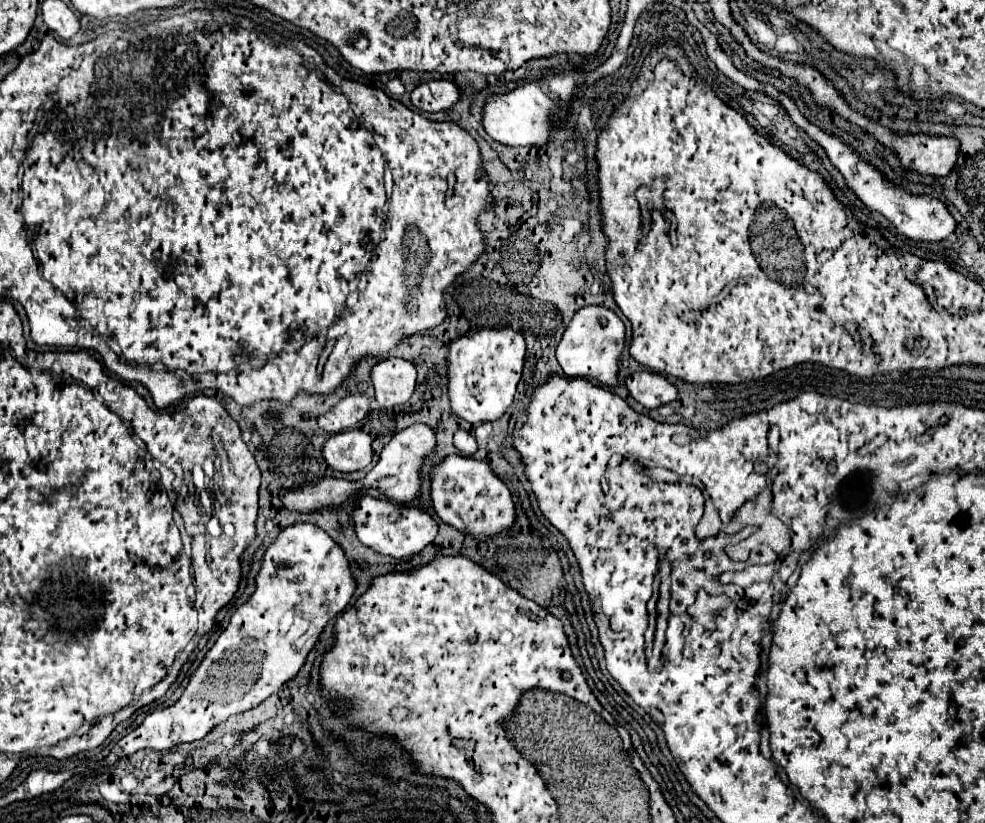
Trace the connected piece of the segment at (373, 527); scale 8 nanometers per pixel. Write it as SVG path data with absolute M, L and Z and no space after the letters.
M388 504L388 506L356 506L354 510L356 534L362 544L374 548L380 554L388 554L394 558L406 558L418 554L426 544L430 544L438 532L436 522L418 508Z

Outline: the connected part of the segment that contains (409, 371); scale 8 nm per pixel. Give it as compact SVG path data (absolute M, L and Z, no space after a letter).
M386 358L372 368L372 386L382 408L394 408L410 400L416 388L416 368L402 358Z

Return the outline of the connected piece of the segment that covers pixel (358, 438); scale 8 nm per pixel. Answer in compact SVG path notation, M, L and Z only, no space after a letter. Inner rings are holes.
M354 428L330 436L322 448L324 460L338 472L356 472L372 460L372 440L366 432Z

